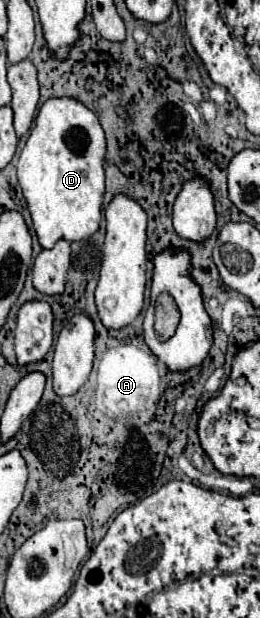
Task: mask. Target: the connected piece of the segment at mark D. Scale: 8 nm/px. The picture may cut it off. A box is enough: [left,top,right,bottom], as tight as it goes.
[18,99,106,249]

